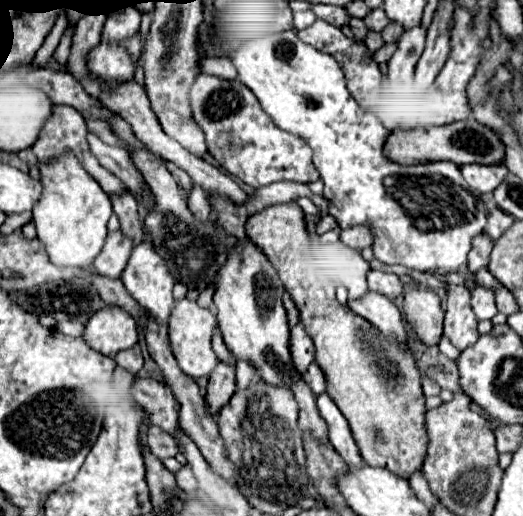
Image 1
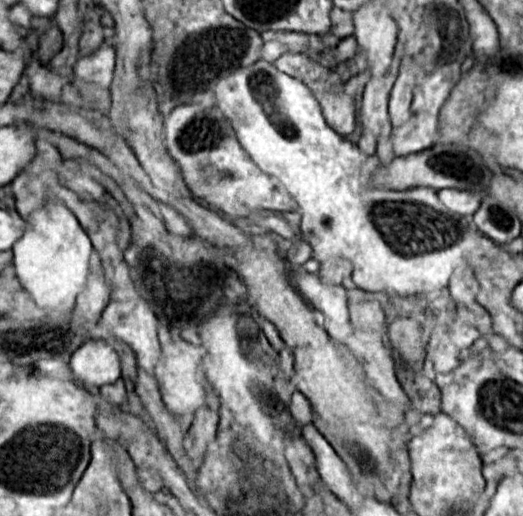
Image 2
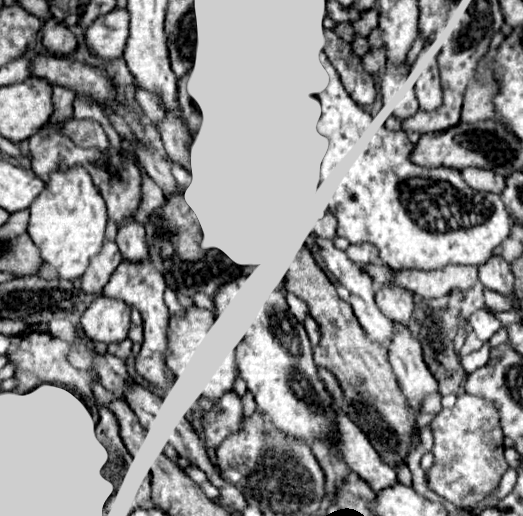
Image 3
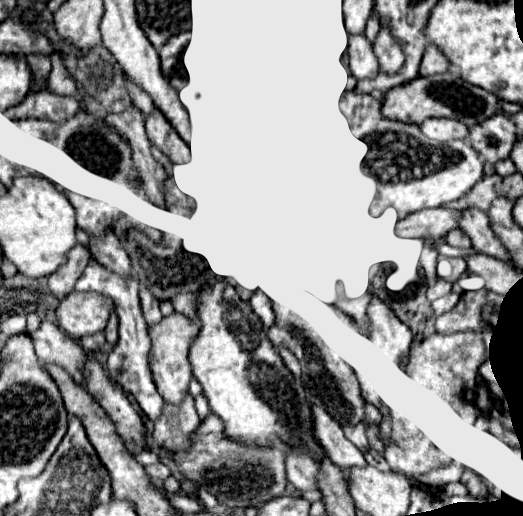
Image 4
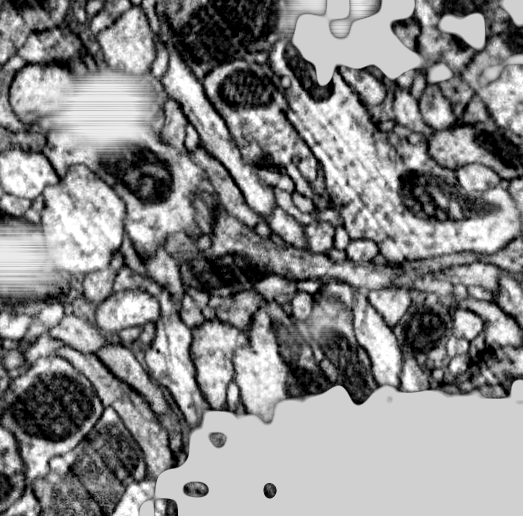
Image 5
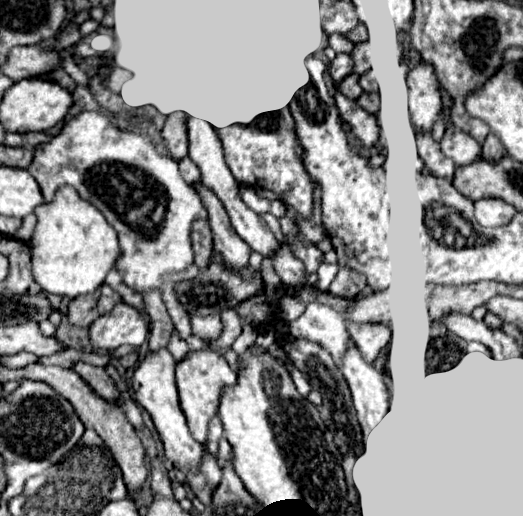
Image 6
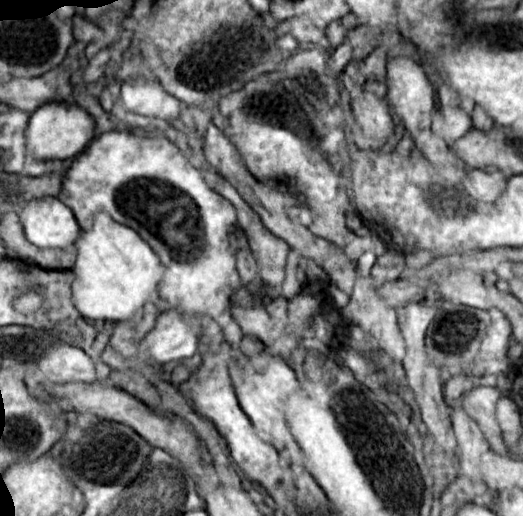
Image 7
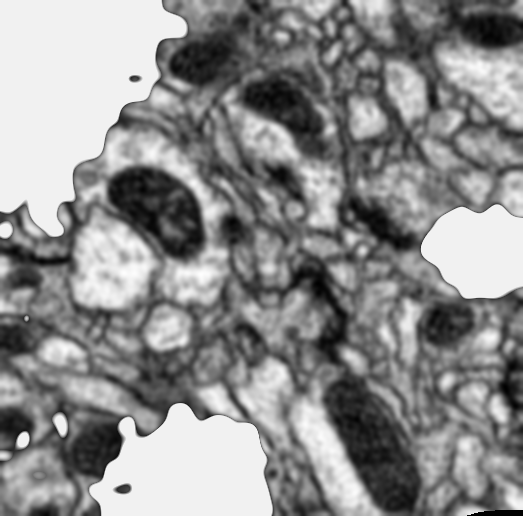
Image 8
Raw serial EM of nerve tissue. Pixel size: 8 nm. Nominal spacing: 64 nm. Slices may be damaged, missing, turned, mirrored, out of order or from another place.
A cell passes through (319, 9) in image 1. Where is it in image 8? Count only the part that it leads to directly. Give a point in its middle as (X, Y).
(292, 21)

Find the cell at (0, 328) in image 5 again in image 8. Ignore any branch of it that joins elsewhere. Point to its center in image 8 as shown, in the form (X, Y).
(56, 350)

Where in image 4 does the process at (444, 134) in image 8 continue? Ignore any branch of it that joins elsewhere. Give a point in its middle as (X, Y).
(391, 57)

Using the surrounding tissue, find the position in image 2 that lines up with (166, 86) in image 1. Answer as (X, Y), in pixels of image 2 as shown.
(142, 120)

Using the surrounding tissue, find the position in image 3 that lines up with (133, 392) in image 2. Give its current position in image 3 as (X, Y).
(139, 352)

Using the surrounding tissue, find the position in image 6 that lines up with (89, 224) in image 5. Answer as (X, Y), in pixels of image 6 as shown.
(76, 243)

